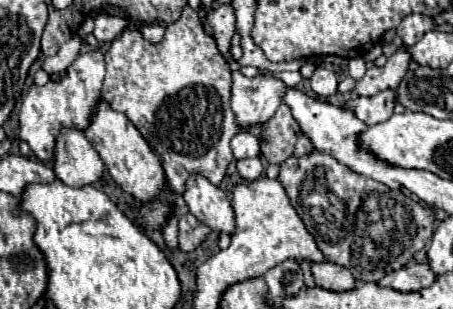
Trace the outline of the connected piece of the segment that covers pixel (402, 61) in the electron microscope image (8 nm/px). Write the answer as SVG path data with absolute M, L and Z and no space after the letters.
M407 46L399 48L391 58L387 58L387 64L383 68L369 68L367 74L357 80L355 88L353 88L353 94L355 96L375 96L377 92L381 90L395 90L399 86L399 82L403 80L403 76L407 74L407 68L409 68L409 62L411 62L411 56L407 54L405 50Z

